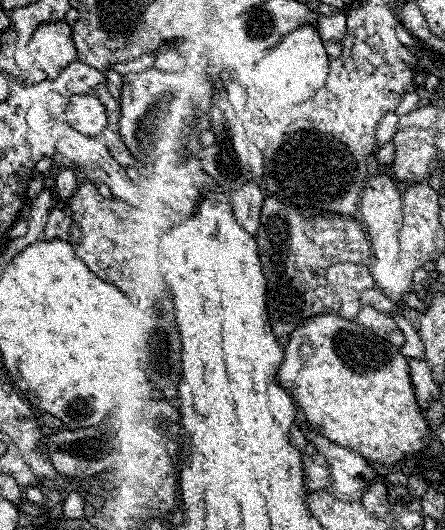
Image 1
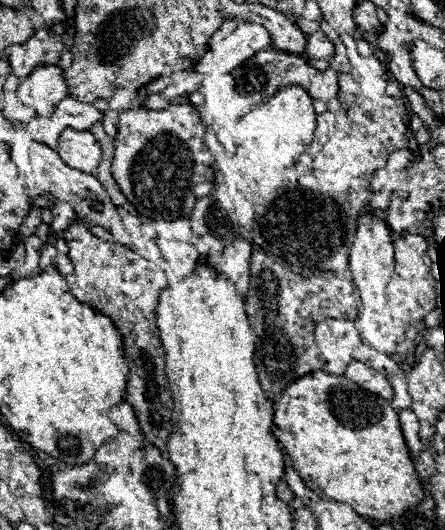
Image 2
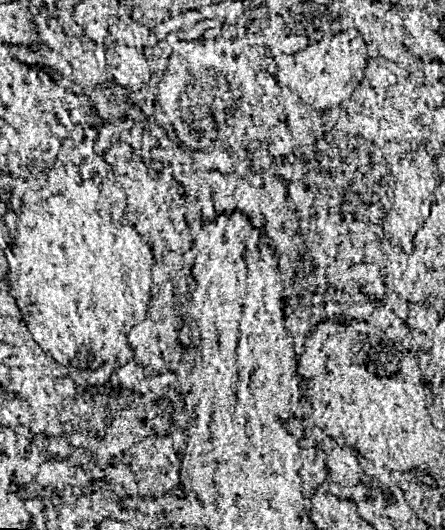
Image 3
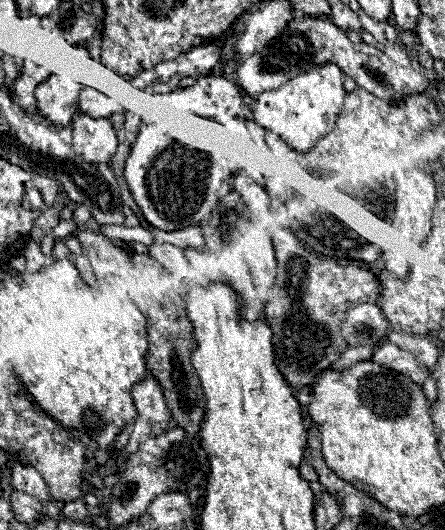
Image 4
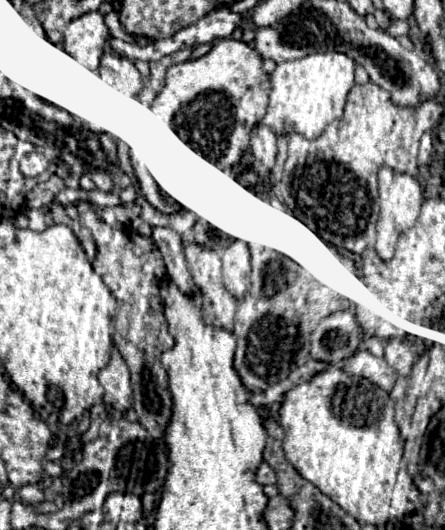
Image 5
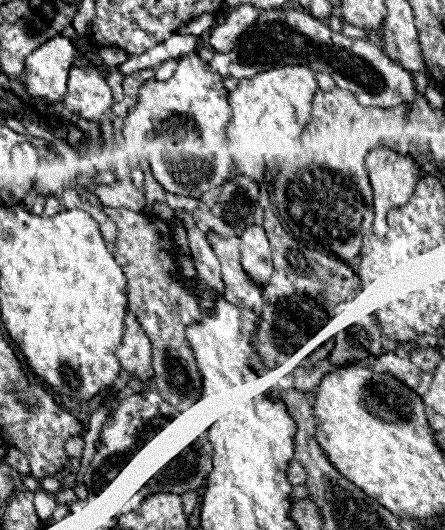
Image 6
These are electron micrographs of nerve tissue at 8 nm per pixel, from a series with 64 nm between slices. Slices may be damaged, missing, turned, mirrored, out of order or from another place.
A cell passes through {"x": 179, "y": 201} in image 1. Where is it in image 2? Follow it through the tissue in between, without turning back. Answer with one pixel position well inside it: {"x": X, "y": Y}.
{"x": 180, "y": 258}

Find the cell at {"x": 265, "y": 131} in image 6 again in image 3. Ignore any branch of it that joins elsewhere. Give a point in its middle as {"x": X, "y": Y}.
{"x": 334, "y": 68}

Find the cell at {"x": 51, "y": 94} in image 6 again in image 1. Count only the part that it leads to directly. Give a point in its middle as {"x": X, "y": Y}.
{"x": 52, "y": 50}

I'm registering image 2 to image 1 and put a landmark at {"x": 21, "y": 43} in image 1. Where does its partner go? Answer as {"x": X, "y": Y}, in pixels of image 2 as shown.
{"x": 14, "y": 81}

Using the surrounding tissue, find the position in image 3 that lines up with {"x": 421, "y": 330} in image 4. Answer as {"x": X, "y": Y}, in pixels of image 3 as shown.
{"x": 417, "y": 299}

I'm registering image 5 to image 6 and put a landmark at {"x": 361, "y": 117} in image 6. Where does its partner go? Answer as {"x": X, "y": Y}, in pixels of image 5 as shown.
{"x": 388, "y": 119}

